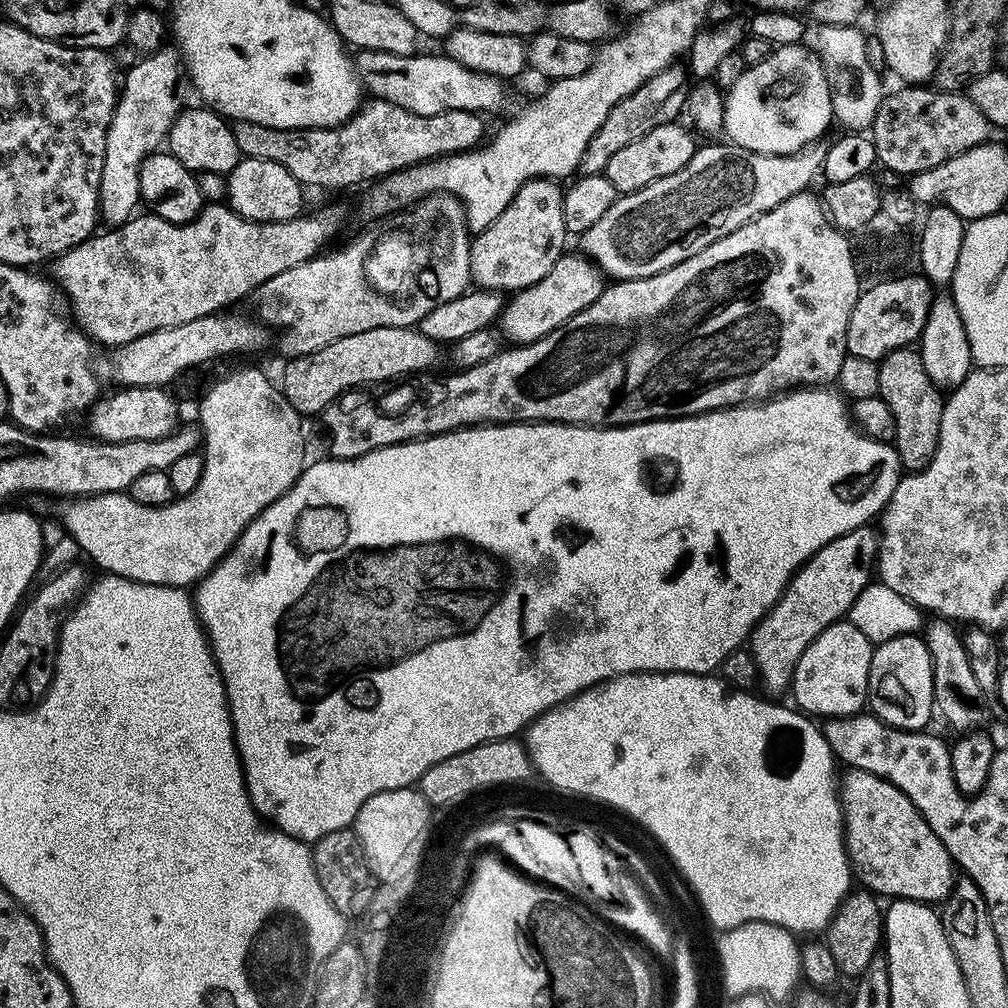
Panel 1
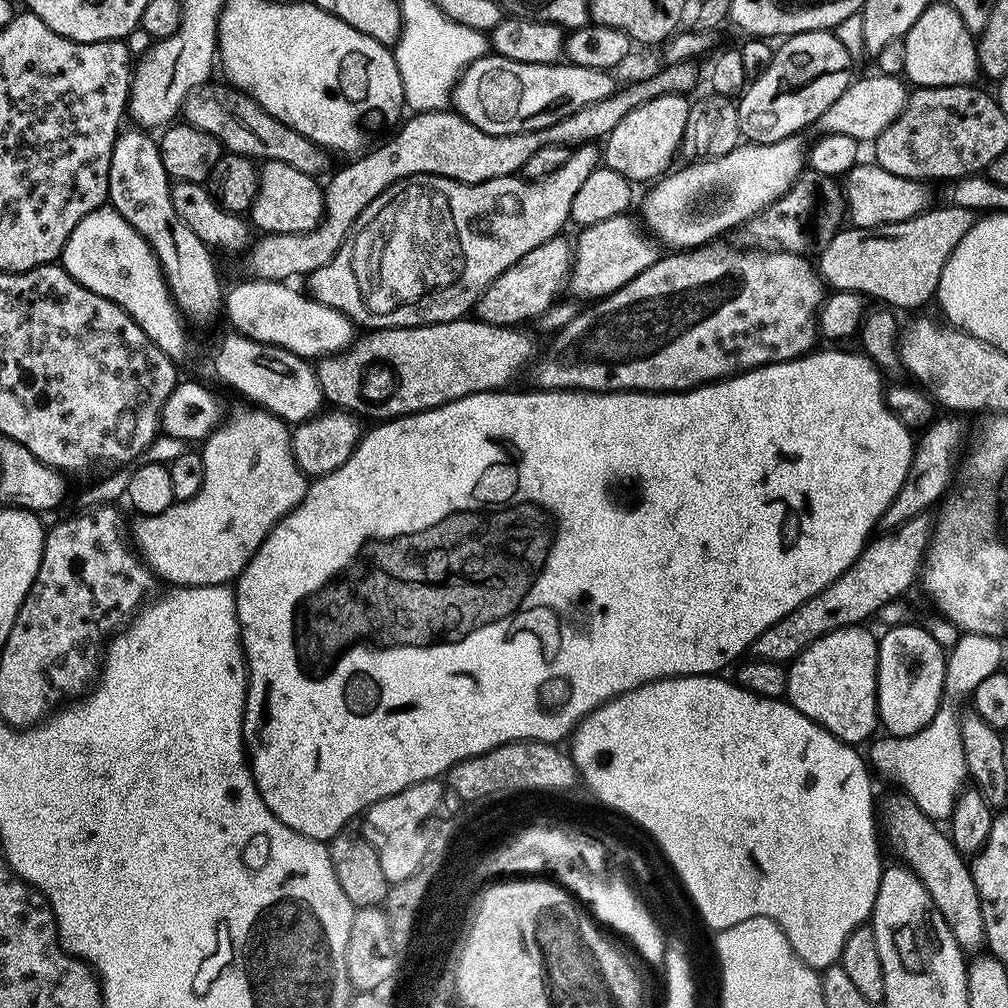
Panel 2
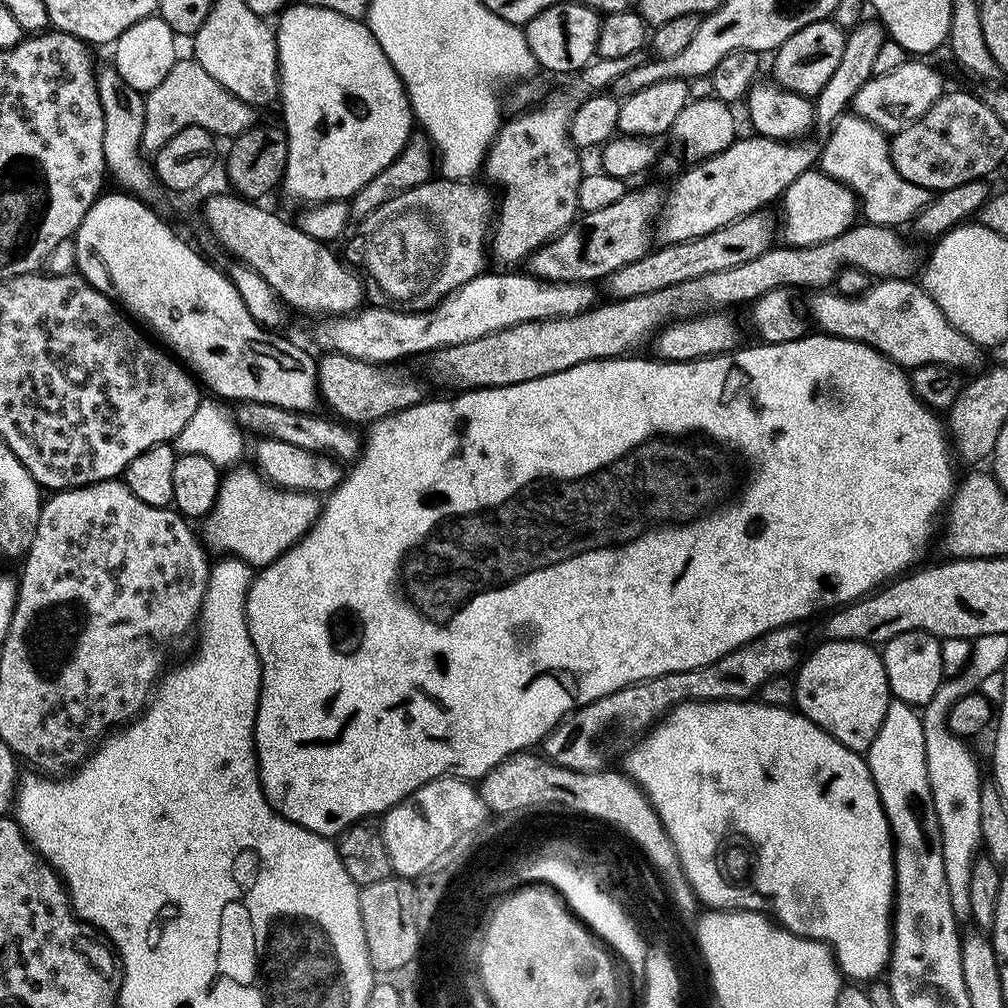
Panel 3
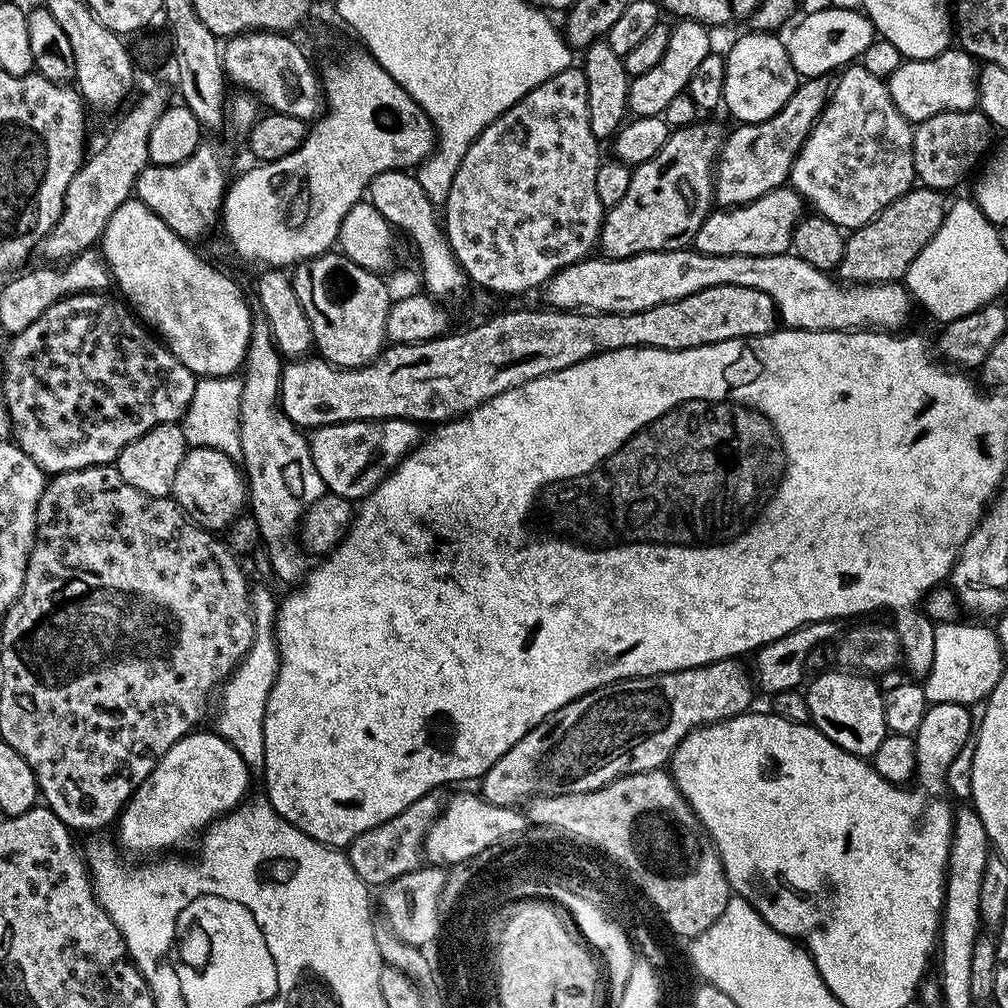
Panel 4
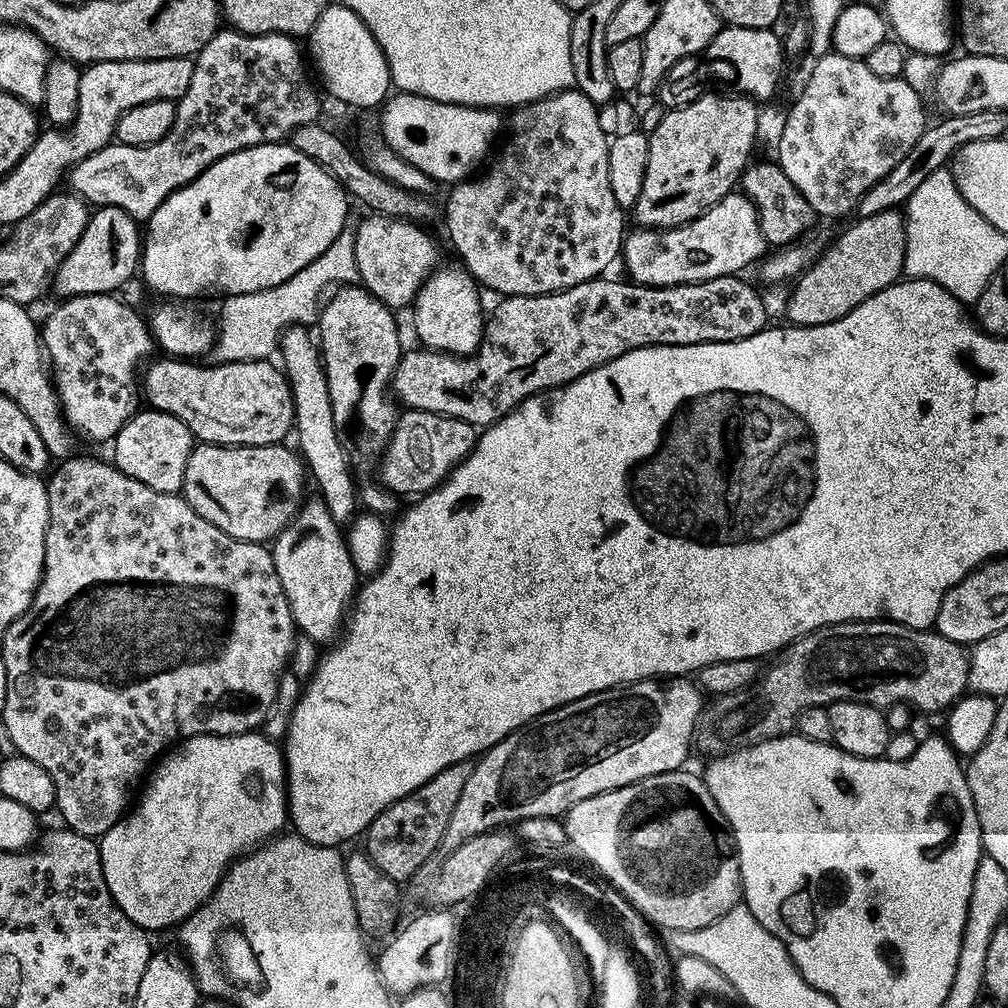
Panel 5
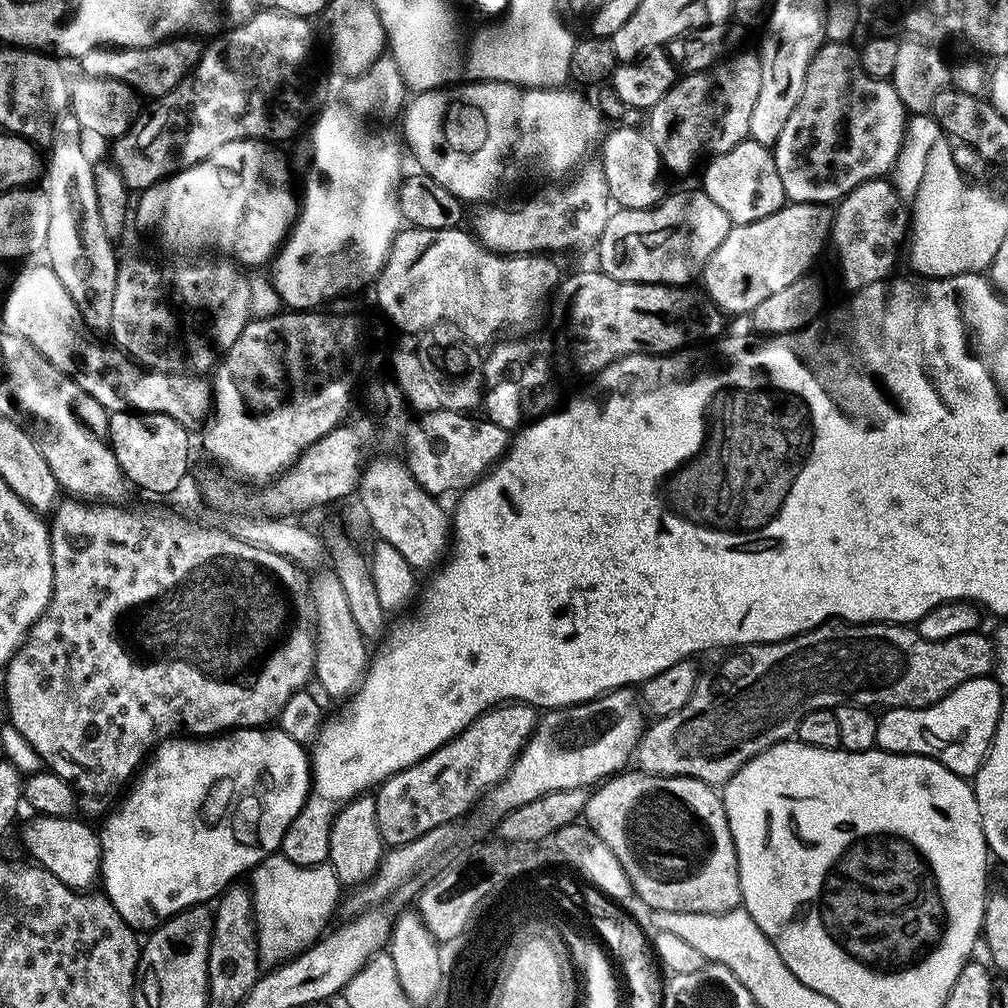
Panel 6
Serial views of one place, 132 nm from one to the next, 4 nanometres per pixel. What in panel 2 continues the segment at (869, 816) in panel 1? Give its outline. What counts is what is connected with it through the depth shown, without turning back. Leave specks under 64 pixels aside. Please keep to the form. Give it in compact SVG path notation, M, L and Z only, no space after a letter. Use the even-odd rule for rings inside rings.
M899 794L884 808L882 816L882 832L888 835L892 848L899 859L930 890L930 898L934 898L934 906L946 918L958 946L965 954L976 954L985 947L984 923L982 922L982 902L978 894L978 886L974 886L972 869L969 861L952 844L951 835L944 832L937 821L932 820L919 806Z

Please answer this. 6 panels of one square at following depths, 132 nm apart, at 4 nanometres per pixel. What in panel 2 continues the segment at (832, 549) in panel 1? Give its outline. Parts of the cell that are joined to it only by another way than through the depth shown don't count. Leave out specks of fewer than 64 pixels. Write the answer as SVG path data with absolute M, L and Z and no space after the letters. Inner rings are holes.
M944 414L944 417L942 416L933 419L932 423L919 433L912 449L910 470L906 474L904 484L898 490L894 502L890 502L890 506L884 512L884 517L880 519L879 527L881 529L891 530L902 526L915 516L925 515L929 511L927 508L934 507L933 509L935 509L945 499L946 493L949 491L949 489L947 490L948 483L951 482L955 472L957 475L958 457L965 447L966 436L964 440L964 424L960 421L963 419L959 415Z

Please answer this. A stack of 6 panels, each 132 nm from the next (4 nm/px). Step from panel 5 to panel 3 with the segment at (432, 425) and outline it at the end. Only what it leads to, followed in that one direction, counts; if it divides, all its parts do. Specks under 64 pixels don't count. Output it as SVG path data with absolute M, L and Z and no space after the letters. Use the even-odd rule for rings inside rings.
M245 403L240 413L236 412L234 419L245 433L257 432L260 438L277 440L278 442L290 442L290 446L298 446L302 450L310 450L321 456L330 456L337 462L352 462L359 457L362 451L362 436L355 427L337 419L316 416L312 412L295 412L294 410L282 410L273 404Z

